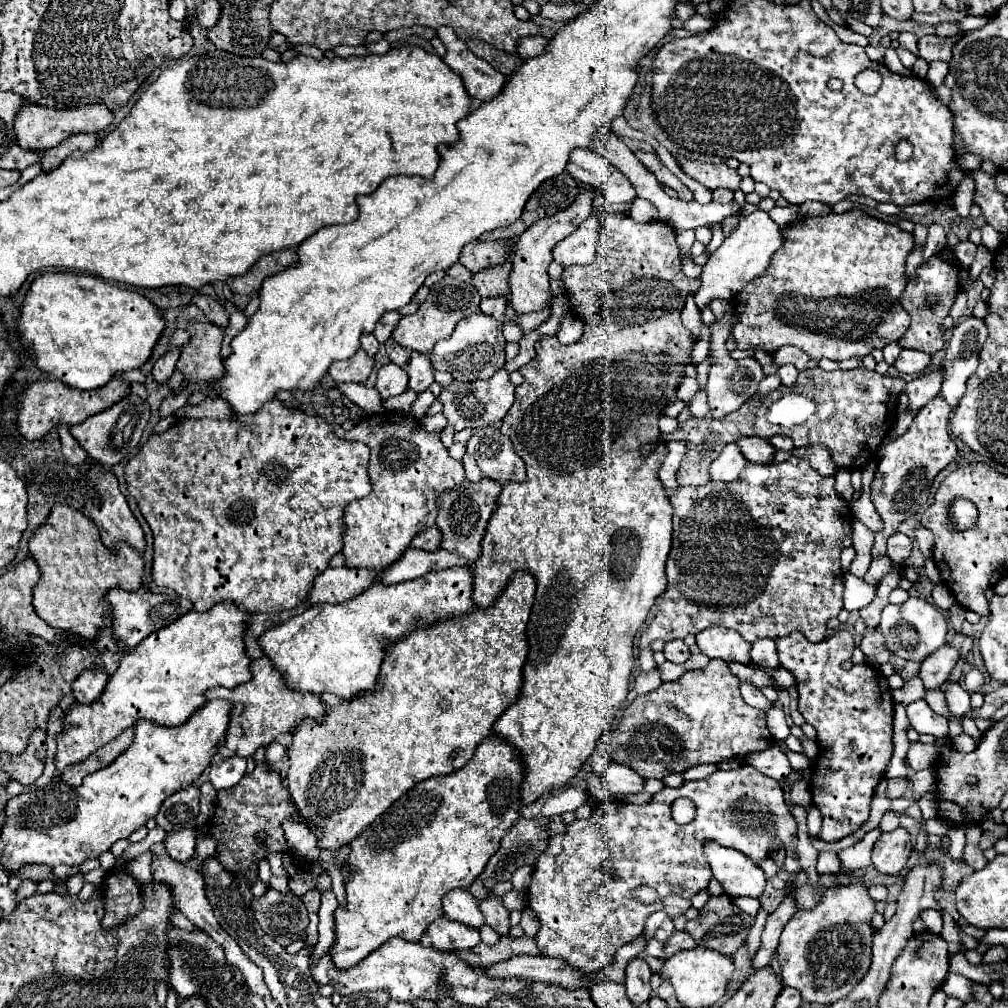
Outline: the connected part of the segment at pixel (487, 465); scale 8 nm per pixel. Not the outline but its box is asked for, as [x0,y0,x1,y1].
[466,426,526,482]

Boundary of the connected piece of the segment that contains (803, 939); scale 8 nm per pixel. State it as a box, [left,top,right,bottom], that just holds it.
[778,868,876,1006]

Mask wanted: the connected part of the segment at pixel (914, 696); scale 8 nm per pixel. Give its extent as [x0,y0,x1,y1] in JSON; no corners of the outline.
[891,676,924,707]

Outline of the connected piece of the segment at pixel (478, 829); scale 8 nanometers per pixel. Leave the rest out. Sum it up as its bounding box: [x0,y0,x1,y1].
[330,734,524,968]

